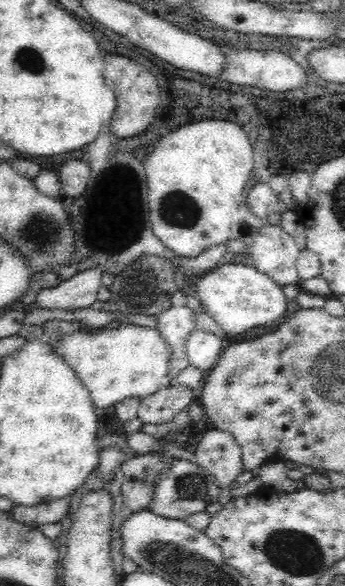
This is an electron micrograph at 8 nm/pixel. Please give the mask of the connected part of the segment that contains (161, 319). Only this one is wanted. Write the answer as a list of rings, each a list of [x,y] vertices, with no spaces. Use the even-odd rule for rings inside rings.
[[[187,306],[173,307],[157,316],[157,330],[167,343],[171,355],[167,359],[169,371],[167,376],[176,378],[180,371],[183,371],[190,363],[188,362],[186,343],[188,335],[194,330],[193,314]]]

